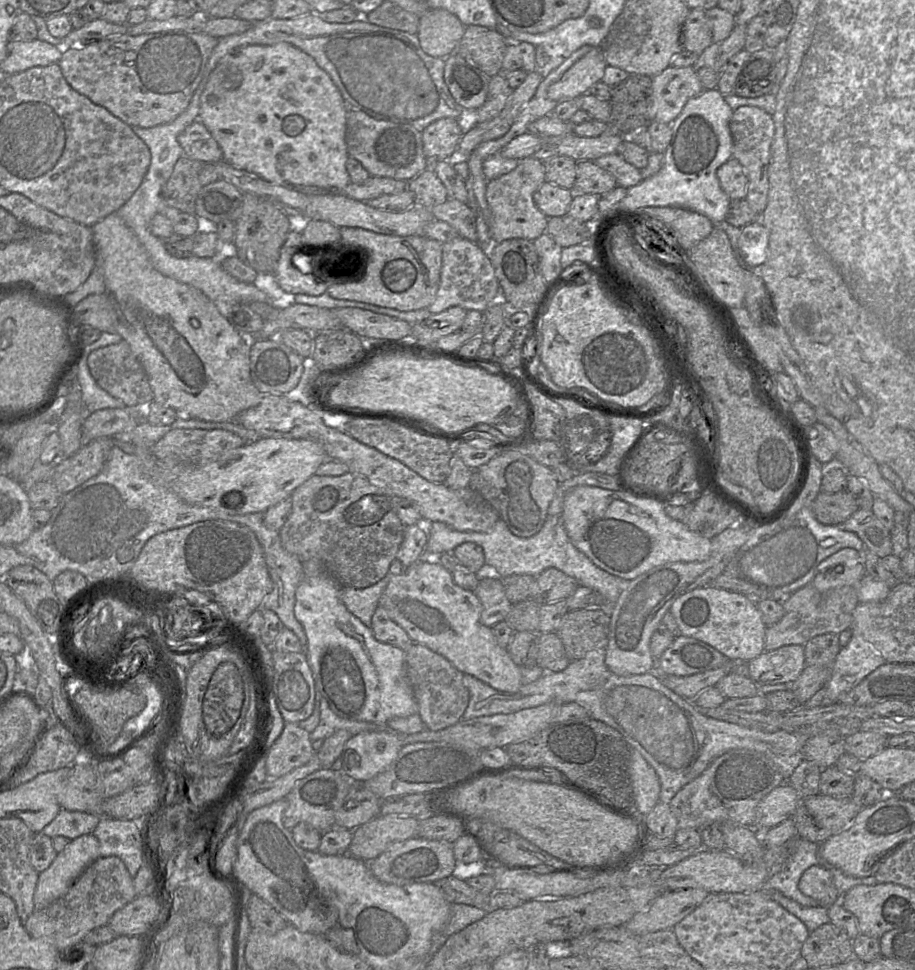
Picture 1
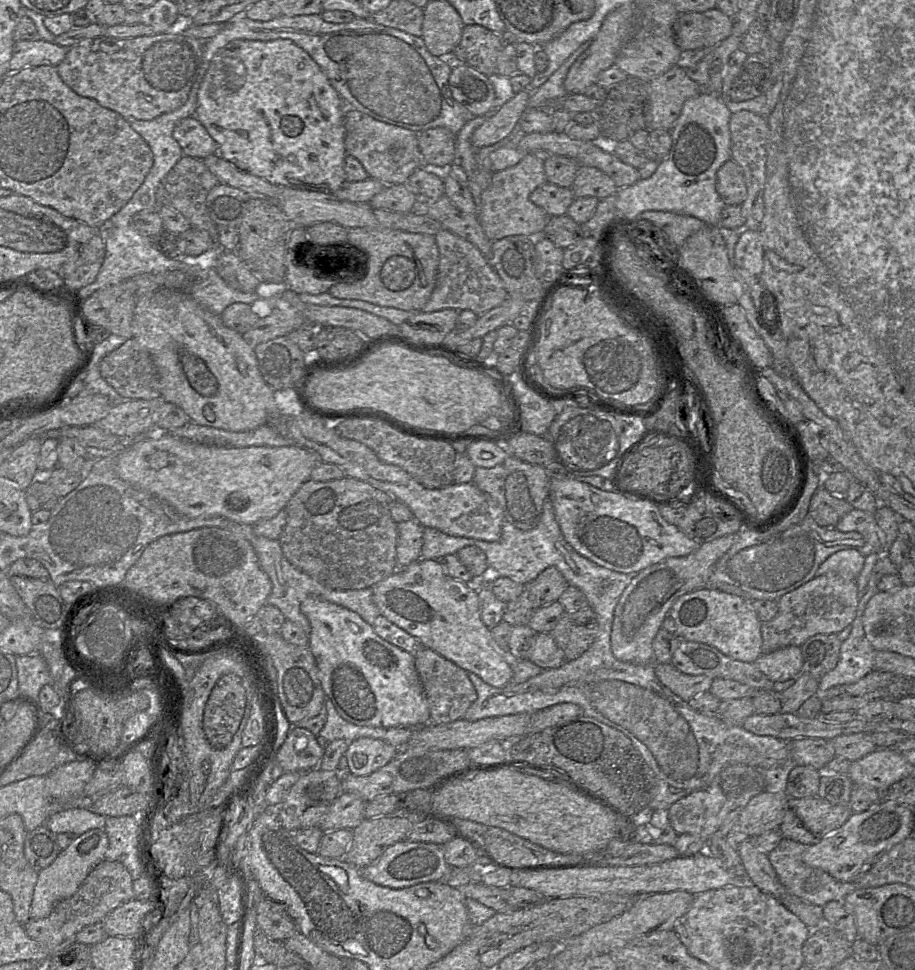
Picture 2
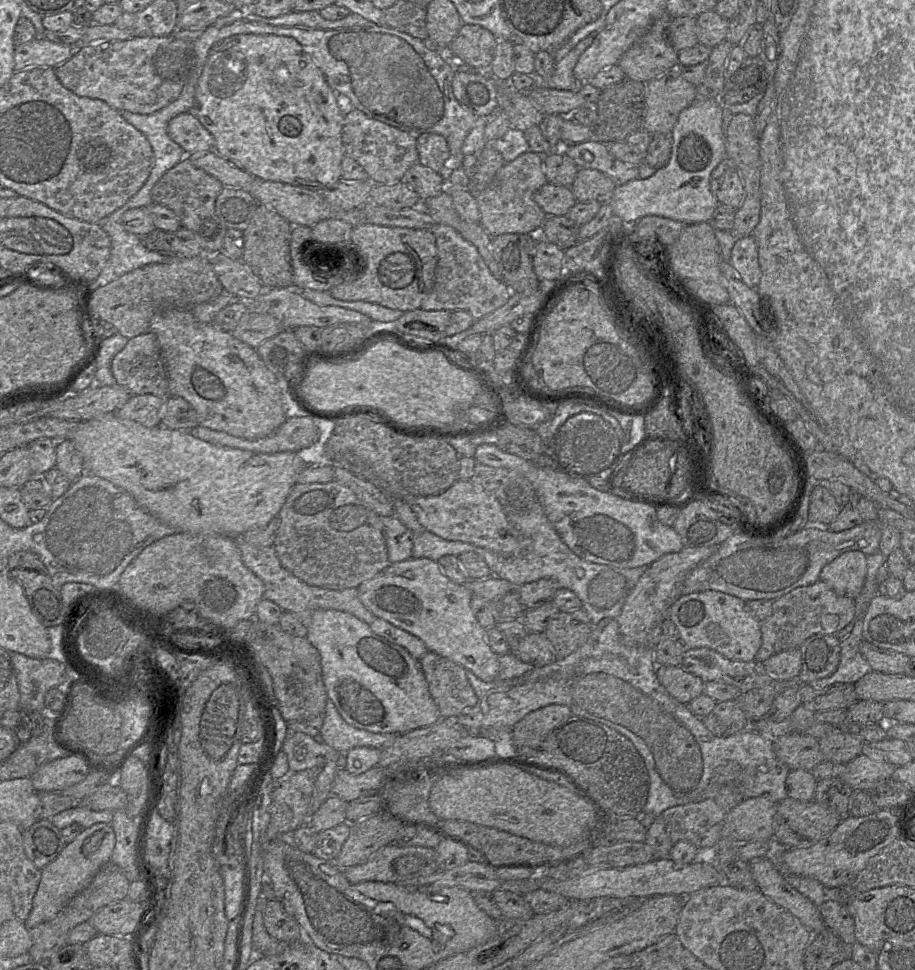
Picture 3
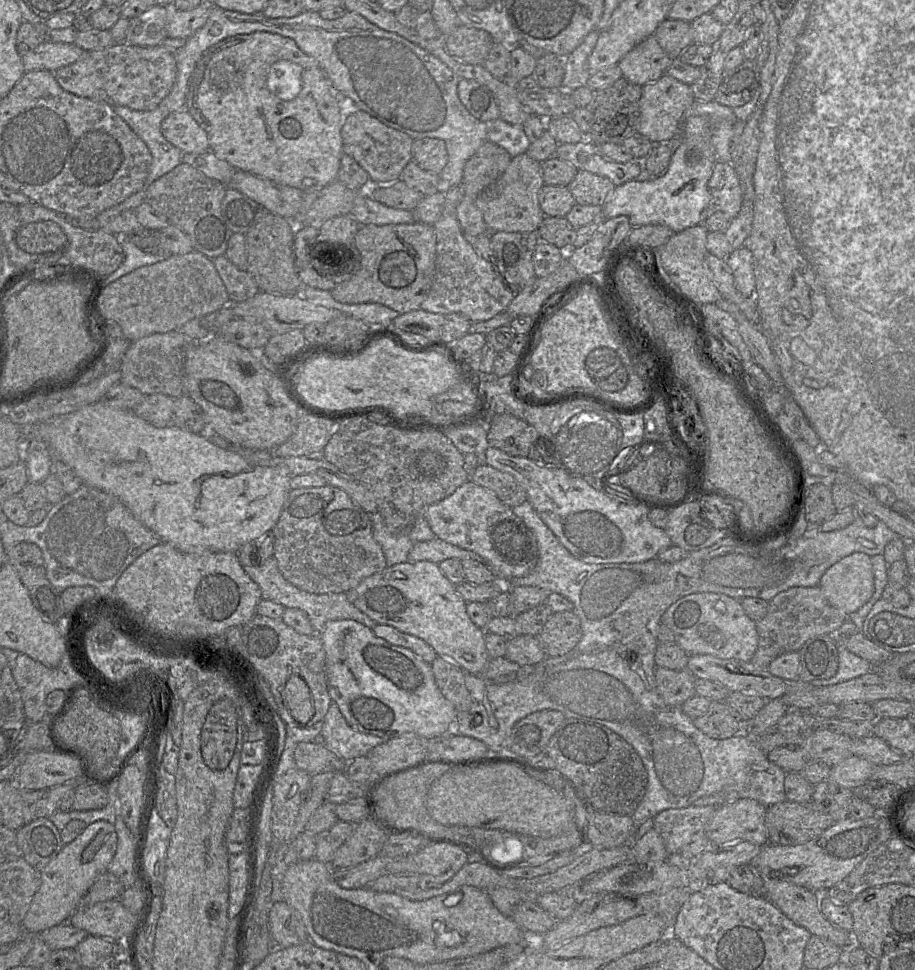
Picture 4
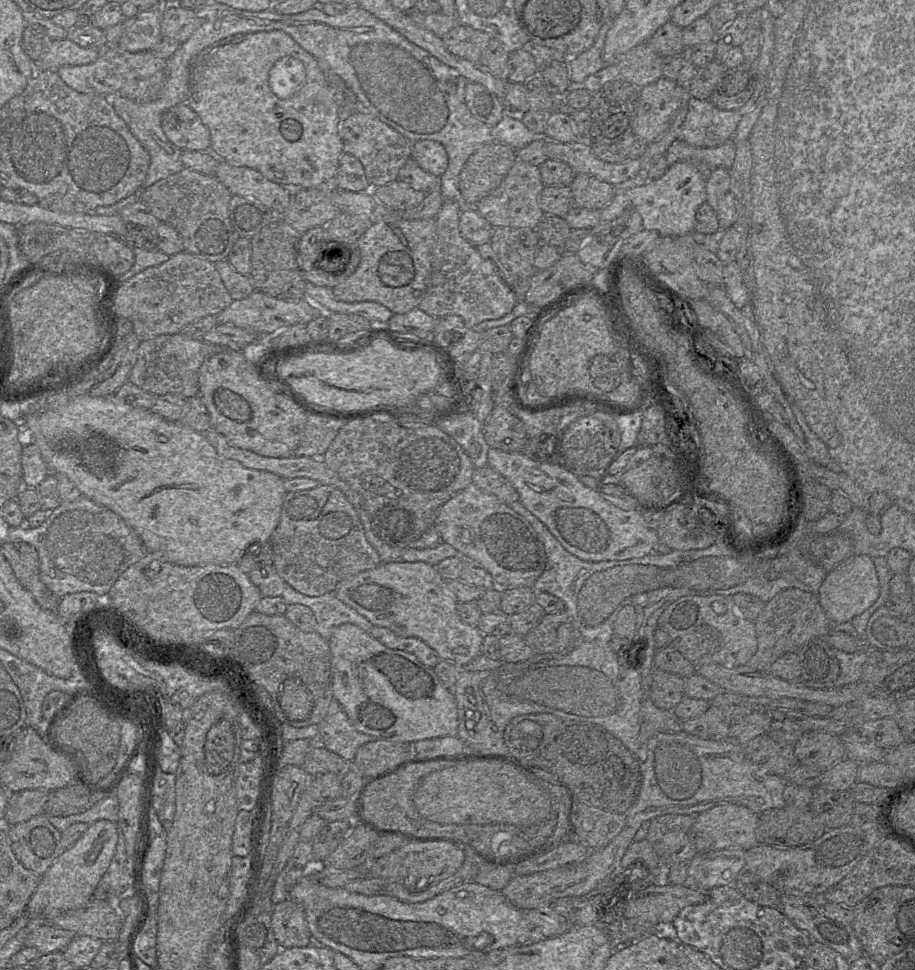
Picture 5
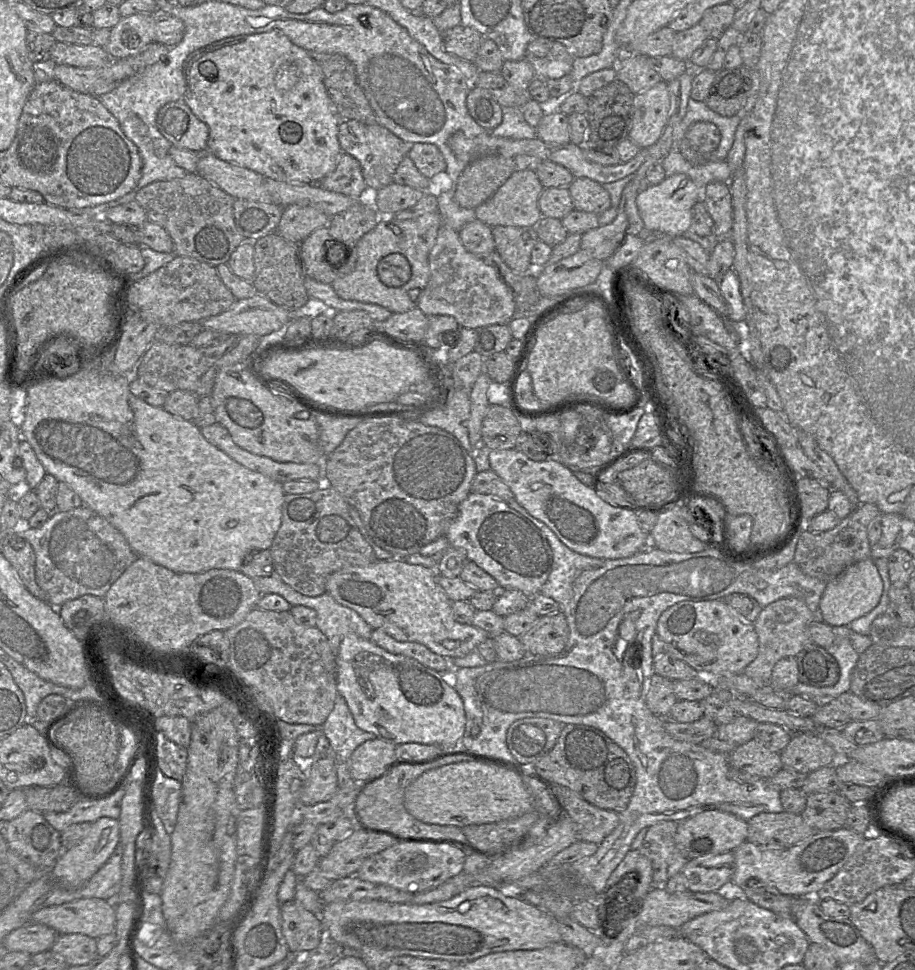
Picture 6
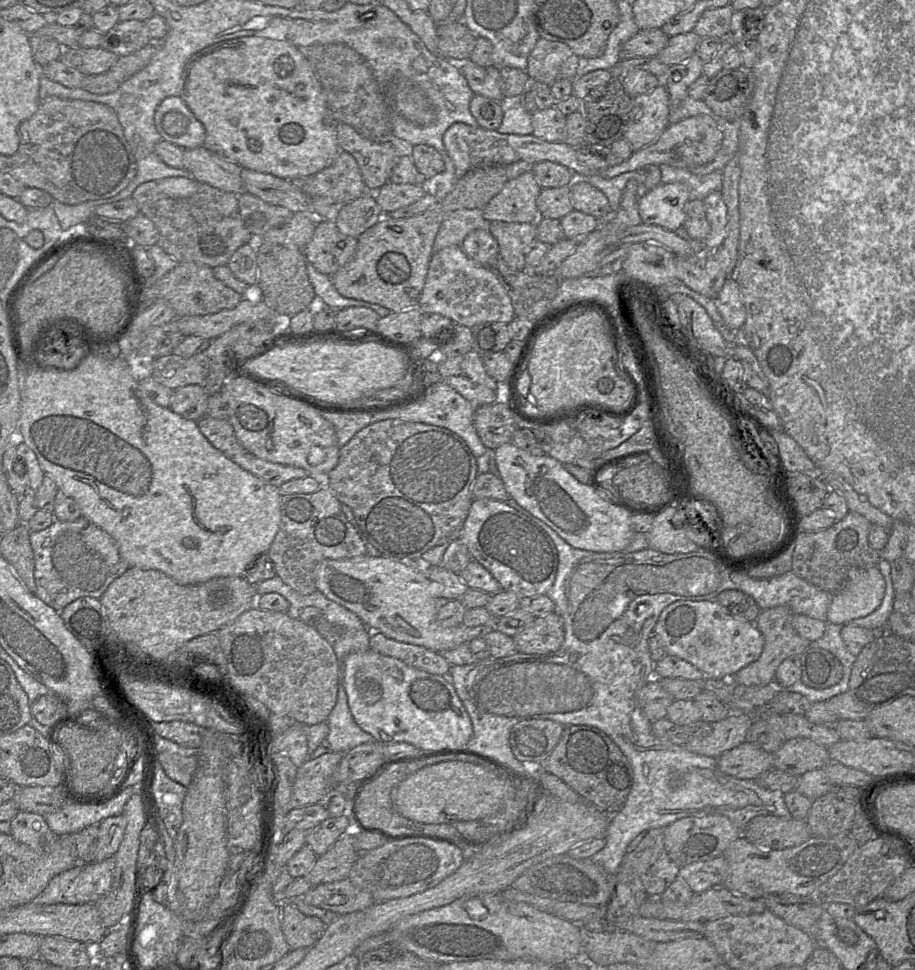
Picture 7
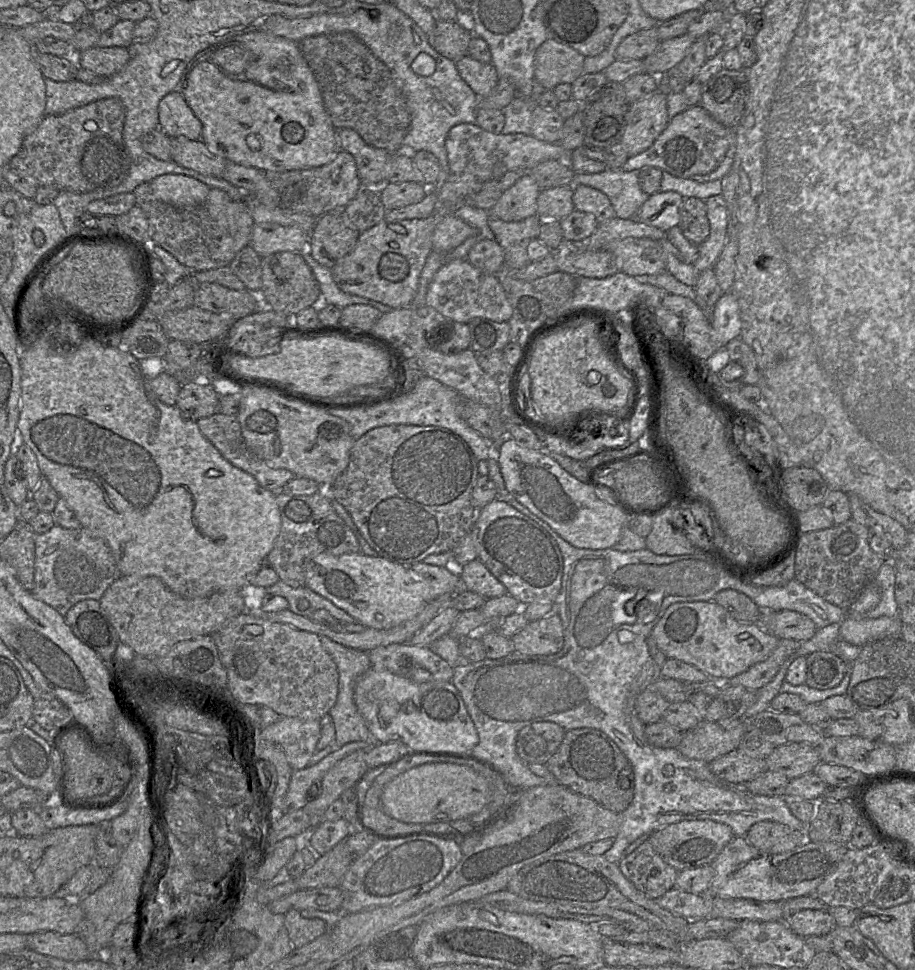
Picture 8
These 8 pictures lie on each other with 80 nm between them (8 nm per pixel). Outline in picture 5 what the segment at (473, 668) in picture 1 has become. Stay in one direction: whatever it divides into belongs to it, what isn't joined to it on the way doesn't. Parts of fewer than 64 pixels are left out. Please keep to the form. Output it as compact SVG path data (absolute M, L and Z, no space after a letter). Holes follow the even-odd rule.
M391 562L381 563L376 568L362 571L337 584L336 597L355 609L374 626L385 627L400 637L416 637L428 644L440 660L450 661L464 666L482 654L485 635L477 626L464 623L458 613L458 601L447 587L447 581L439 574L436 566L425 562Z

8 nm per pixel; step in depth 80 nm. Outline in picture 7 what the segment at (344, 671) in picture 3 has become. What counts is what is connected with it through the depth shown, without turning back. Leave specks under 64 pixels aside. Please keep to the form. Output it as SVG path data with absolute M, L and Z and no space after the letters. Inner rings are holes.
M373 650L349 654L342 669L339 664L339 684L342 683L348 706L357 725L381 744L406 742L423 750L463 750L473 734L471 719L448 675L435 675L409 666L403 661Z

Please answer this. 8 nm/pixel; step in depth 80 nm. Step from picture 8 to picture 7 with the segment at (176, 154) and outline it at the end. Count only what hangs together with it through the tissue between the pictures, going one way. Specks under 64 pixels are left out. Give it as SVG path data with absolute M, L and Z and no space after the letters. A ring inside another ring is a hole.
M203 145L184 149L184 169L199 183L239 195L245 192L242 167L207 150Z

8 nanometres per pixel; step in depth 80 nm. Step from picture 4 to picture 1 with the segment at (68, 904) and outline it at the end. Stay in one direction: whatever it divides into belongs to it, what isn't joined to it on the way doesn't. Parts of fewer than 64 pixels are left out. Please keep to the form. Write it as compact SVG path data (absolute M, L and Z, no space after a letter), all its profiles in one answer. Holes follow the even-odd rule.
M92 833L72 839L57 853L51 865L39 873L33 897L35 910L44 909L64 896L82 872L98 858L99 842Z

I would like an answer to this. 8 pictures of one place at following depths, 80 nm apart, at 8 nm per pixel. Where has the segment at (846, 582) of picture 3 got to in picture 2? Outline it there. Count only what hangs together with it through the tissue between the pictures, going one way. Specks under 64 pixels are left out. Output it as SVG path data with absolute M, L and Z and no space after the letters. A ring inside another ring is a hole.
M855 549L840 550L830 555L818 568L817 576L833 572L846 580L856 581L865 557Z

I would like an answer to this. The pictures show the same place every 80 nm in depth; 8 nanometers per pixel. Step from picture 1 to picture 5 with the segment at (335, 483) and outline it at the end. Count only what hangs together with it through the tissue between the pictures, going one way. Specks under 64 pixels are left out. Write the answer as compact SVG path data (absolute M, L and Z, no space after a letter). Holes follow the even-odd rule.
M330 485L287 492L270 542L278 574L295 590L310 597L334 593L341 581L382 563L365 537L357 510L341 490Z

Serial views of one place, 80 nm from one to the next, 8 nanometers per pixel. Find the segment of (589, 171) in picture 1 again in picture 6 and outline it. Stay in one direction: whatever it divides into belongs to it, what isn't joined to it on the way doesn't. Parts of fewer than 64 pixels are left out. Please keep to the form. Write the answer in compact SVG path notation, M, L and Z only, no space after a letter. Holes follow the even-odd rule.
M574 178L569 185L574 209L600 215L611 207L611 198L605 187L592 179Z

